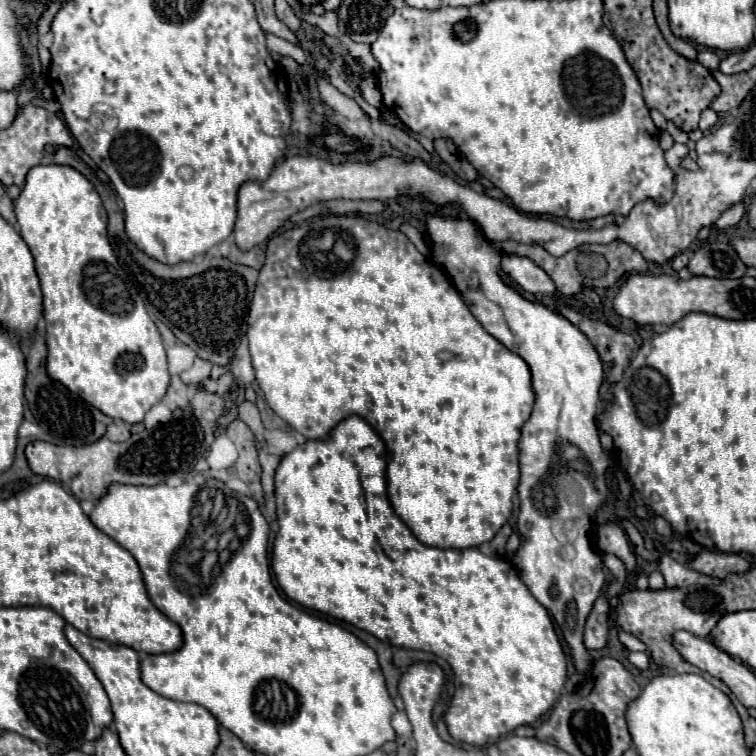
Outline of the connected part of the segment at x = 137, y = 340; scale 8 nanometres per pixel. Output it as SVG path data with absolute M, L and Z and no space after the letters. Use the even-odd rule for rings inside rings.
M36 165L26 175L26 185L14 201L20 235L28 245L44 295L46 323L46 371L50 379L60 381L86 403L100 409L112 419L140 423L146 411L156 405L168 389L168 367L162 337L128 287L124 269L120 267L106 233L106 211L94 185L76 169L66 165Z

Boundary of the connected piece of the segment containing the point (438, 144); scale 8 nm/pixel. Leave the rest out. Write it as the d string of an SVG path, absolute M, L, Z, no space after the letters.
M436 139L434 141L434 147L436 147L436 153L440 155L440 159L444 163L448 163L452 167L452 171L464 179L464 181L478 181L478 173L476 169L466 161L466 157L456 149L456 145L450 141L450 139Z

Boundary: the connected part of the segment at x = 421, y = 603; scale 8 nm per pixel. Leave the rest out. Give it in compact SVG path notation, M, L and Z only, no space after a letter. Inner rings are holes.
M350 415L344 421L340 421L326 439L308 439L304 445L298 445L292 453L284 455L276 475L274 475L274 495L276 495L276 519L278 519L278 533L274 539L274 549L272 549L272 571L276 575L276 581L280 589L296 603L316 609L320 613L326 613L330 617L336 617L340 621L346 621L362 631L368 631L370 635L378 637L380 641L392 643L396 647L406 647L406 649L422 649L430 651L442 659L446 659L456 675L456 691L450 701L450 707L444 715L448 733L464 743L470 745L484 745L484 743L494 743L502 733L514 731L518 725L530 725L536 719L540 719L560 697L560 691L566 681L566 657L562 653L562 645L558 641L558 635L554 631L554 625L548 617L548 611L532 597L528 587L522 583L518 577L516 569L512 563L494 555L486 555L477 548L467 549L439 549L428 547L420 543L412 531L404 525L404 521L394 513L388 495L386 495L386 447L378 433L358 415Z

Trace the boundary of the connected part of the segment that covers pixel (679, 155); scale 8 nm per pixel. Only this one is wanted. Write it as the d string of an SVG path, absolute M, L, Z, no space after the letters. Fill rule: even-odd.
M676 143L672 149L666 151L666 163L668 163L668 167L676 173L676 171L680 169L680 163L682 163L682 159L684 159L686 155L688 155L688 147Z

